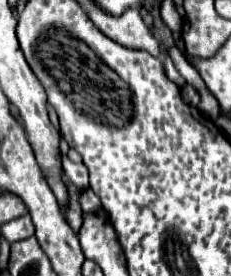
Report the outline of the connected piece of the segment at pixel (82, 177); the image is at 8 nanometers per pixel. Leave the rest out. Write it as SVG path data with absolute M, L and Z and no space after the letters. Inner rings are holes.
M71 148L67 154L63 154L63 168L70 181L77 187L89 187L89 171L76 150Z

